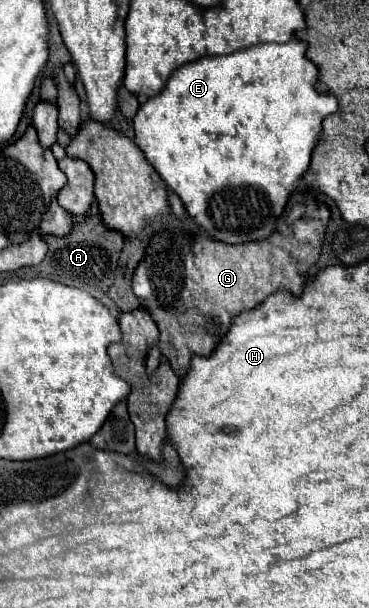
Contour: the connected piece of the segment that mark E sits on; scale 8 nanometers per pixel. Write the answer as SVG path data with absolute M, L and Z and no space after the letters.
M292 38L286 44L256 44L244 50L236 50L226 56L202 56L186 66L180 66L166 82L166 86L160 90L160 94L146 100L146 104L140 106L140 110L134 116L134 142L138 148L146 154L146 160L156 168L156 172L162 176L162 180L168 184L170 190L174 190L192 220L208 232L214 240L226 242L226 244L244 244L268 238L276 230L276 222L294 190L294 184L302 174L308 170L312 150L320 142L322 136L322 120L338 110L338 102L330 94L322 94L316 90L316 66L306 58L306 44L298 38Z

